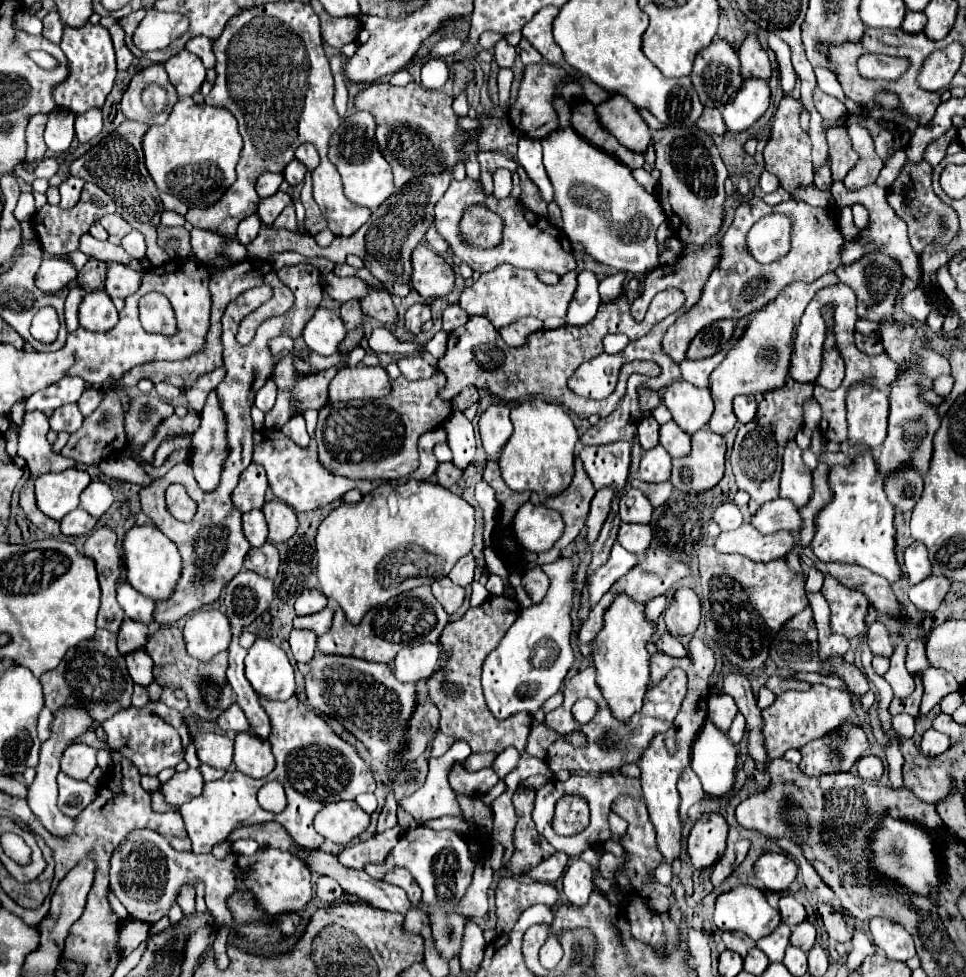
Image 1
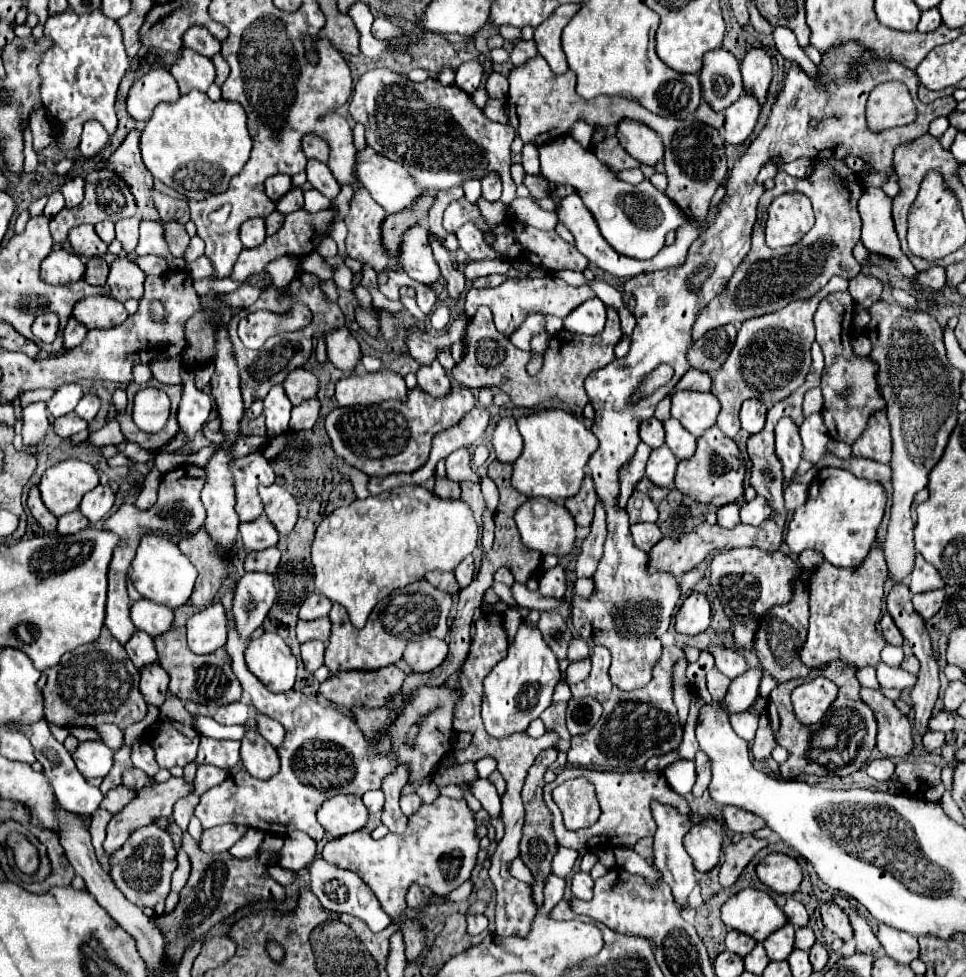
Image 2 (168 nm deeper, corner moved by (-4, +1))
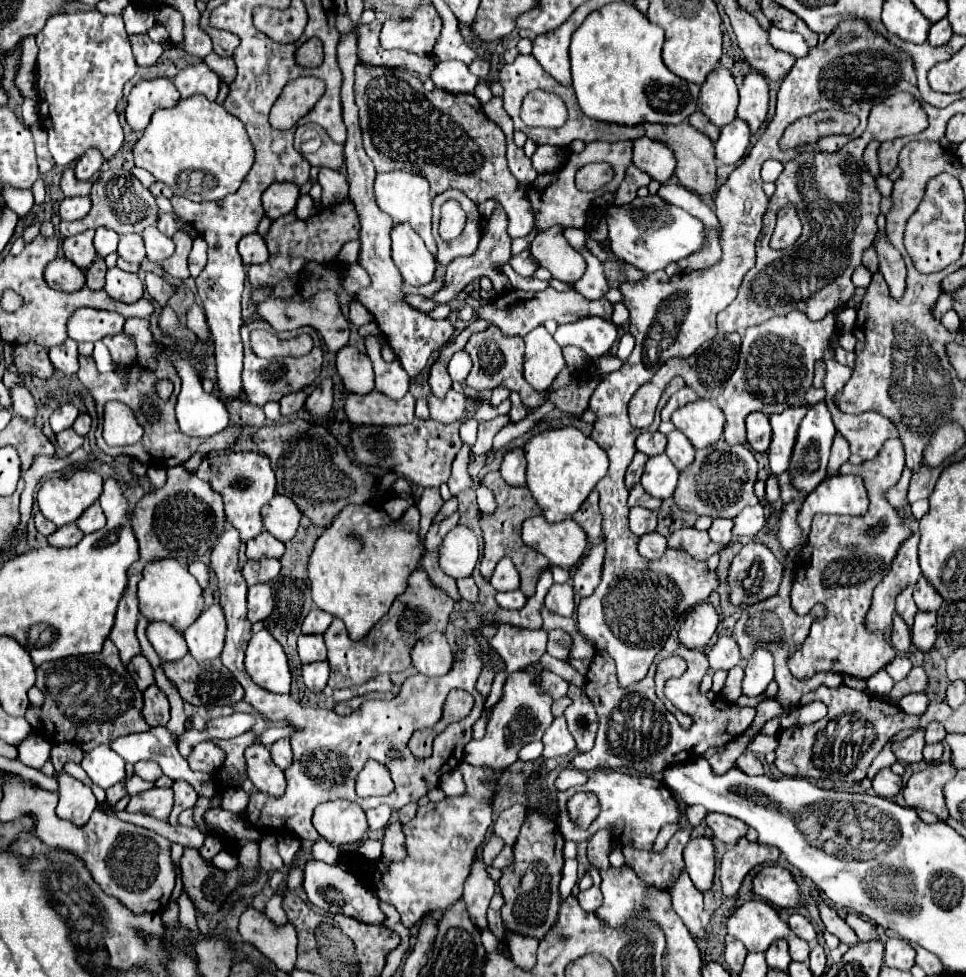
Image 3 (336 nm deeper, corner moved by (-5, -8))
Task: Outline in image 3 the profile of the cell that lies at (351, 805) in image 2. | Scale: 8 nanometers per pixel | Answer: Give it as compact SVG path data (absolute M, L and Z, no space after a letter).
M348 800L320 804L312 822L320 836L330 844L354 844L368 832L364 810Z

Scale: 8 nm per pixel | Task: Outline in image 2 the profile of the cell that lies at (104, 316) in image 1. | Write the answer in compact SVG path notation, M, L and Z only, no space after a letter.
M85 297L79 299L73 317L87 329L109 329L121 325L127 319L127 309L113 297Z

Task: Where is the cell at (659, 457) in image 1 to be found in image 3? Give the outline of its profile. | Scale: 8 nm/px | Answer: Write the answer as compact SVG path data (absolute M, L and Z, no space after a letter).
M666 454L648 458L646 470L642 474L642 486L650 496L660 500L670 498L676 490L676 482L678 482L678 468Z

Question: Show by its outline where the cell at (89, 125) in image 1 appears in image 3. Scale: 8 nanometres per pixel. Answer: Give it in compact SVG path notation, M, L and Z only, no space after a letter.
M90 148L90 150L78 160L78 164L76 164L76 168L74 168L76 178L82 180L82 182L90 180L90 178L100 170L102 164L104 164L104 156L102 156L96 148Z

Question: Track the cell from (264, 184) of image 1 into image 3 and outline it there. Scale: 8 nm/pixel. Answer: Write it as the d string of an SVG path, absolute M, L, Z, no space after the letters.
M280 182L280 184L268 186L264 196L262 196L262 204L264 204L266 216L276 220L276 218L292 212L296 208L298 196L300 196L300 192L298 192L296 184Z

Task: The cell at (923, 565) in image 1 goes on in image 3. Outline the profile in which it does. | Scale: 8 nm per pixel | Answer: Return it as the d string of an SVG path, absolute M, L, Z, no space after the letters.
M920 578L914 586L914 600L920 610L938 610L942 606L942 596L930 588L930 582L926 578Z

